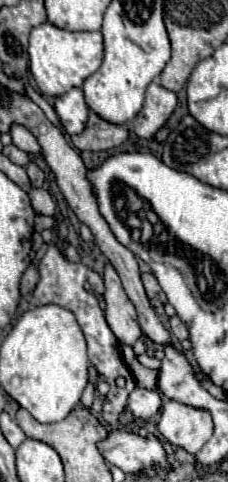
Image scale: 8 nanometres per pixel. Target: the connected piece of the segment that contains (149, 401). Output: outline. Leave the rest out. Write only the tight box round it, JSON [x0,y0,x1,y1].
[127,388,161,420]

